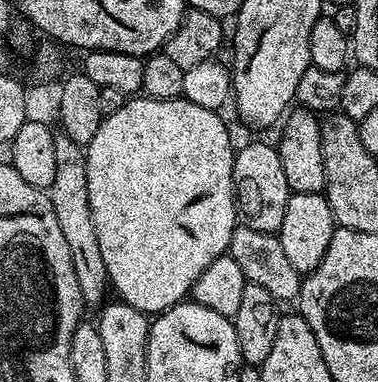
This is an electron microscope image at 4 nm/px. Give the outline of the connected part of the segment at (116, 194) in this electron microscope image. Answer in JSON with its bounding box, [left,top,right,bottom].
[86,97,238,313]

